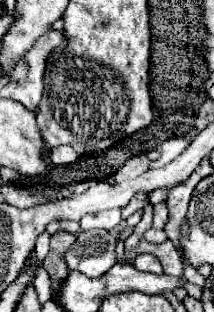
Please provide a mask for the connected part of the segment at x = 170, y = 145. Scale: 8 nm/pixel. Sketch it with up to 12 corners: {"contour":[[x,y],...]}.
{"contour":[[186,137],[168,139],[160,145],[160,159],[151,168],[161,168],[178,157],[186,147]]}

